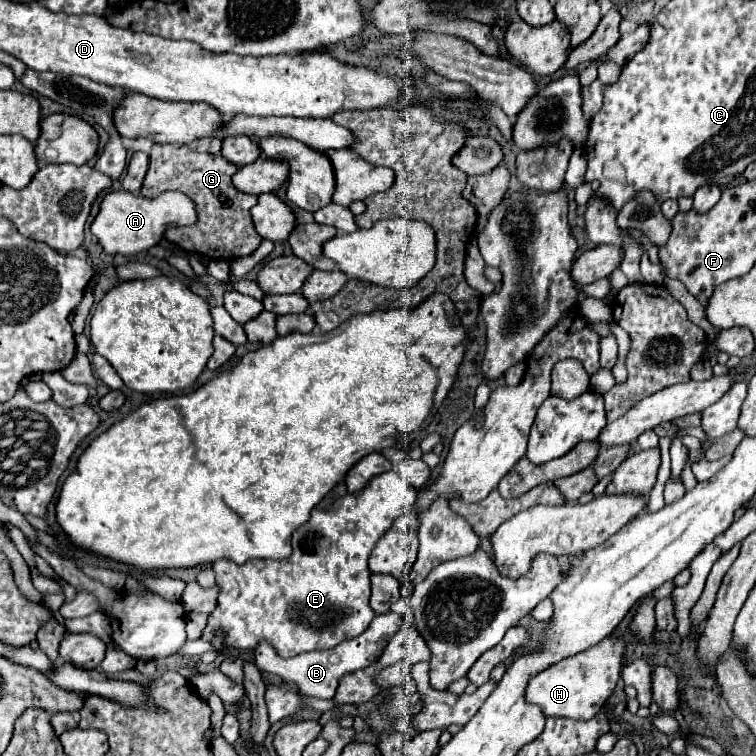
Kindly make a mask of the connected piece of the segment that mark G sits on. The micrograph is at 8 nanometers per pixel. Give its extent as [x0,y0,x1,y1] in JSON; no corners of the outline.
[140,145,262,259]

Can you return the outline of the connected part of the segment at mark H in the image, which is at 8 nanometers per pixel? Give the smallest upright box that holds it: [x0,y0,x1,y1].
[526,635,626,719]

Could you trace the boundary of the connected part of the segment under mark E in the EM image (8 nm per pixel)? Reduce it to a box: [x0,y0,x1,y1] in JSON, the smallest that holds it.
[204,471,420,657]

